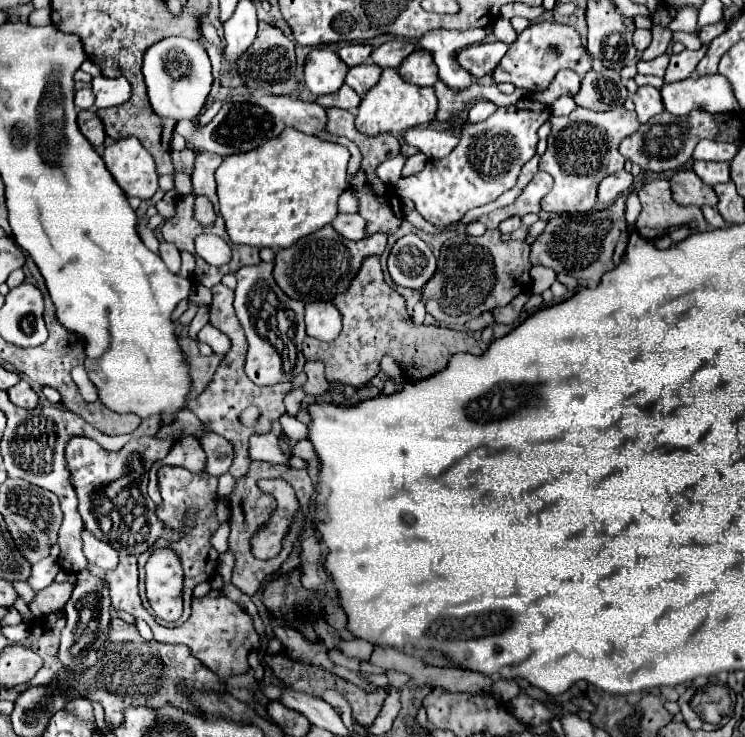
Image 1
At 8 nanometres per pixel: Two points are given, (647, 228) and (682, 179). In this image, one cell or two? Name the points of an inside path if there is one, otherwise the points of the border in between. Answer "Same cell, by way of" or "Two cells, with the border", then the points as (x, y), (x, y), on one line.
Two cells, with the border (669, 181), (672, 197), (675, 199), (675, 202), (678, 202), (681, 206), (697, 205), (701, 207)

